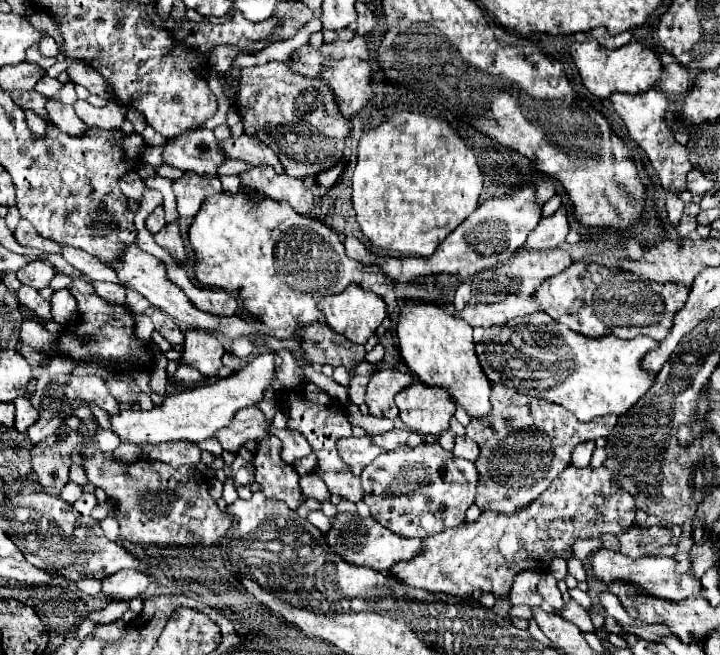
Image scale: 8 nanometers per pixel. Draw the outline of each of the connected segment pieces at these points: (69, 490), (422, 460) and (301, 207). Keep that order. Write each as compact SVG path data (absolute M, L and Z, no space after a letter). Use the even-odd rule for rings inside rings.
M72 480L60 490L60 498L66 500L68 504L74 504L80 496L82 496L82 486L78 486L78 484L72 482Z
M436 444L398 446L398 450L382 452L360 474L364 502L370 514L402 538L426 538L438 530L466 524L466 510L474 504L478 470L474 462L452 456Z
M256 166L248 172L242 172L240 178L246 186L256 186L258 182L260 194L278 202L288 202L300 214L308 214L314 206L314 194L302 184L302 180L286 174L276 174L272 168Z

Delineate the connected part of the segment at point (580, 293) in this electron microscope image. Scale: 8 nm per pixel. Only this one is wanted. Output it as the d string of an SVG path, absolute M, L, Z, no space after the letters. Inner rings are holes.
M574 262L562 270L562 274L546 278L536 290L534 302L538 302L542 312L552 320L588 338L600 338L606 334L634 338L638 334L650 334L656 340L662 340L672 328L674 314L684 306L686 296L688 288L682 284L658 284L638 278L622 268Z

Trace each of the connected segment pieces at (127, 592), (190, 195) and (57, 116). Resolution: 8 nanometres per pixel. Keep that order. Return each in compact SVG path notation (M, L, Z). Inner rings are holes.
M120 570L102 580L102 590L112 600L116 600L116 598L132 600L132 598L144 594L148 584L150 584L150 576L146 576L138 570Z
M186 172L174 184L178 214L182 218L194 218L194 214L200 210L200 204L210 194L218 194L220 190L222 190L222 184L218 178L202 178L194 172Z
M46 96L46 112L52 120L52 124L56 124L60 130L64 130L66 134L84 134L88 130L88 126L74 114L74 108L68 104L60 104L52 98Z

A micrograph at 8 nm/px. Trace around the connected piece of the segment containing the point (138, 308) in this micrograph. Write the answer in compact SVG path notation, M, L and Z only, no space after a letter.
M126 290L126 306L134 312L134 314L144 314L150 306L150 302L138 294L138 292L132 292L132 290Z

